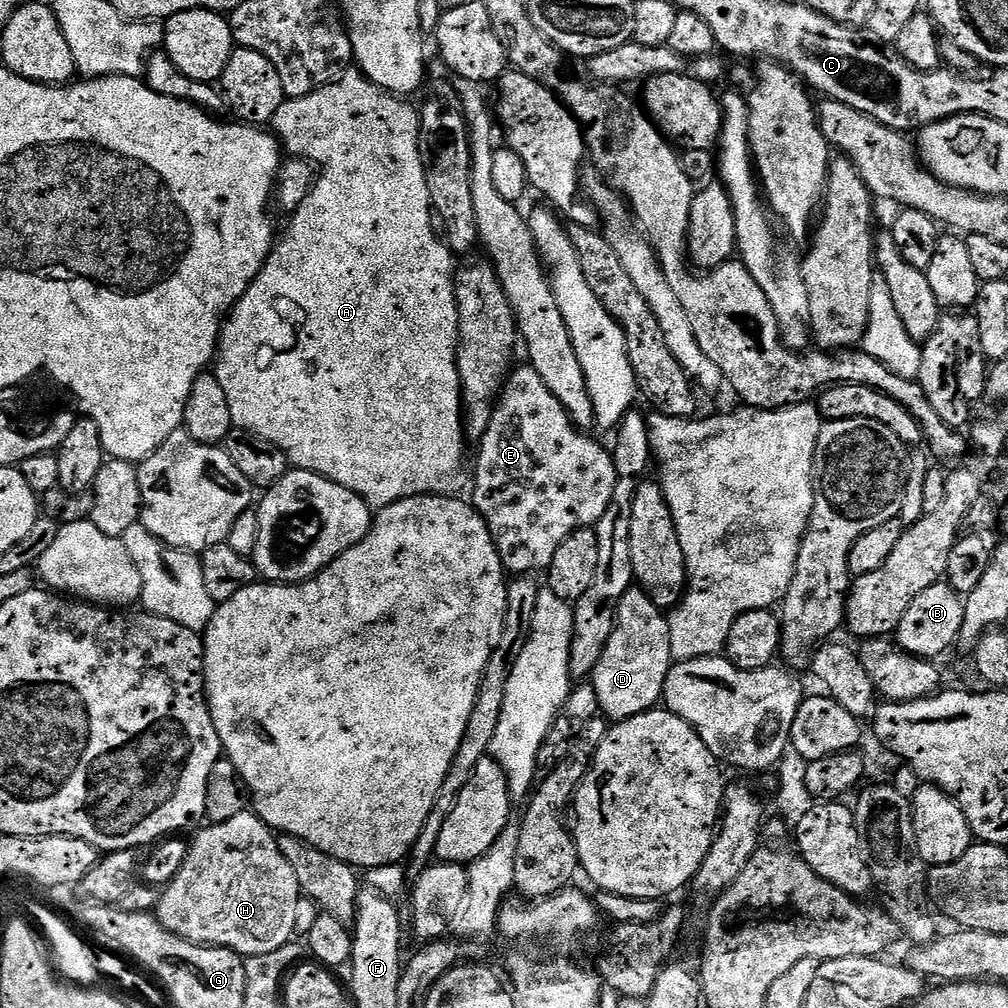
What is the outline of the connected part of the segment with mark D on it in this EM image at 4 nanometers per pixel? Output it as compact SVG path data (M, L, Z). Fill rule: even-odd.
M634 586L622 598L616 615L616 624L607 640L606 650L592 675L599 702L599 708L604 716L608 716L613 723L620 723L636 717L640 713L655 709L663 699L666 676L673 664L670 646L670 628L667 615L663 609L654 605L644 590Z

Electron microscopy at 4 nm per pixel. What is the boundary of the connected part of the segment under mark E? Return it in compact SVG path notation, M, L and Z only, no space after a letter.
M530 366L523 367L513 367L508 380L504 384L504 391L500 393L500 398L496 401L496 409L490 418L490 426L486 430L483 440L479 441L480 457L476 460L476 476L474 472L476 489L473 490L472 496L470 495L472 507L488 523L488 529L494 538L496 548L499 550L500 557L504 563L505 573L513 574L512 572L516 572L514 574L517 577L527 577L529 574L536 574L539 568L551 569L558 557L558 546L562 546L562 542L566 542L566 538L570 538L570 534L574 534L580 528L595 526L602 516L606 514L606 508L610 506L610 502L614 498L617 477L611 451L607 447L604 449L594 437L588 436L592 434L577 428L570 418L570 414L562 406L562 402L558 402L558 398L554 398L554 394L550 392L550 386L546 386L546 382L538 376L538 370L534 370Z

